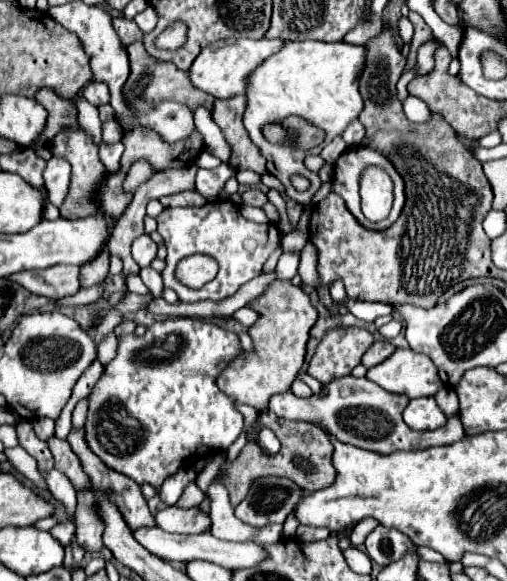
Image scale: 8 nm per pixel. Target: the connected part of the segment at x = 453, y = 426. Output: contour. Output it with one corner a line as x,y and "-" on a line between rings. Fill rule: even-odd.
340,377
322,387
318,395
296,397
292,391
278,393
270,399
268,409
274,411
282,419
308,421
320,425
328,435
336,437
342,443
368,449
374,453
392,453
398,449
426,449
436,445
452,445
464,437
464,429
458,417
450,417
448,423
440,431
410,431
402,421
402,411
406,407
406,399
402,395
386,393
382,387
374,385
366,377

